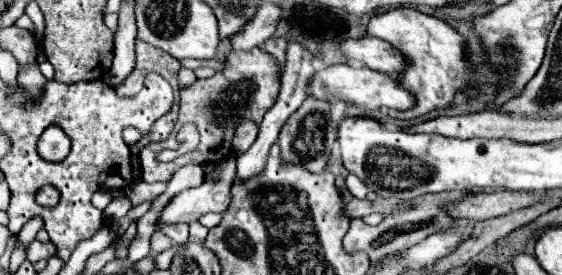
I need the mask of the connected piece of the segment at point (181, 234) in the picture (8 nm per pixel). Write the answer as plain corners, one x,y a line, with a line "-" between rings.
186,223
166,225
166,227
162,227
162,231
164,231
174,243
186,243
186,241
188,241
188,225
186,225

